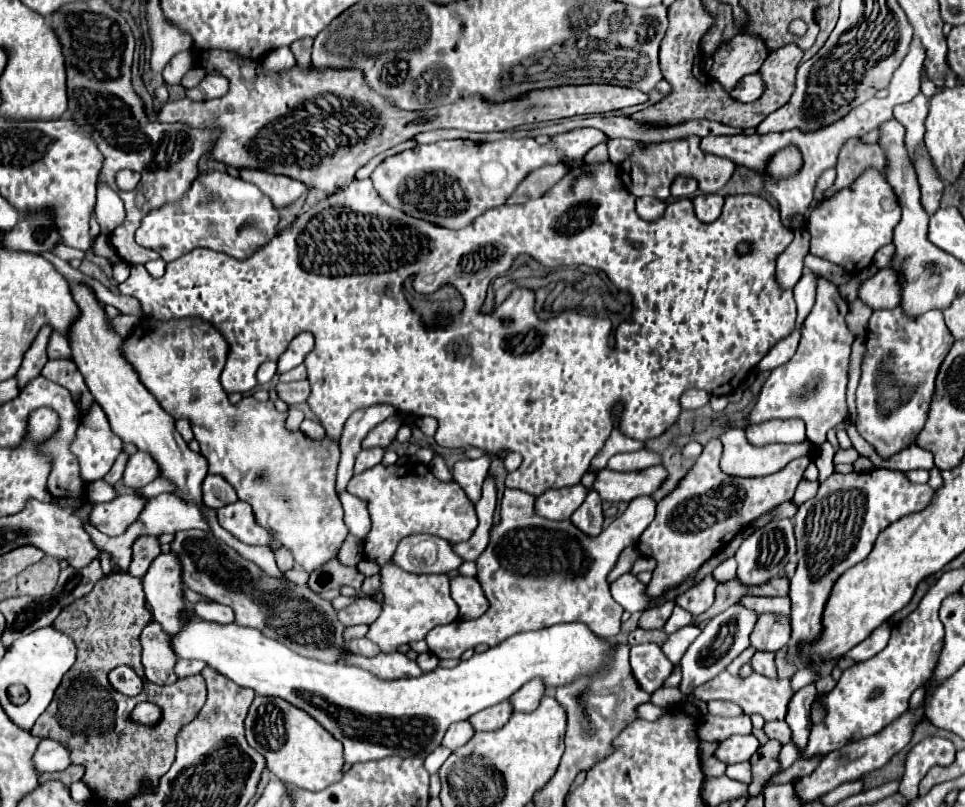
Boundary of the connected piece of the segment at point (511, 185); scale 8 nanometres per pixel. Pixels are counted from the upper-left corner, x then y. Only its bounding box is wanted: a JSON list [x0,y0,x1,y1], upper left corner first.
[371,128,609,230]

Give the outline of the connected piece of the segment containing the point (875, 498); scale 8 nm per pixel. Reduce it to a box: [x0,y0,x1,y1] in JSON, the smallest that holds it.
[789,470,933,644]

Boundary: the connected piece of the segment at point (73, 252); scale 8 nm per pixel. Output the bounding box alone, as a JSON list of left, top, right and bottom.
[54,243,85,261]

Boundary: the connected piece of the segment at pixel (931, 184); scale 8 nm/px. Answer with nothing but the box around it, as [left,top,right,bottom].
[915,144,943,214]

